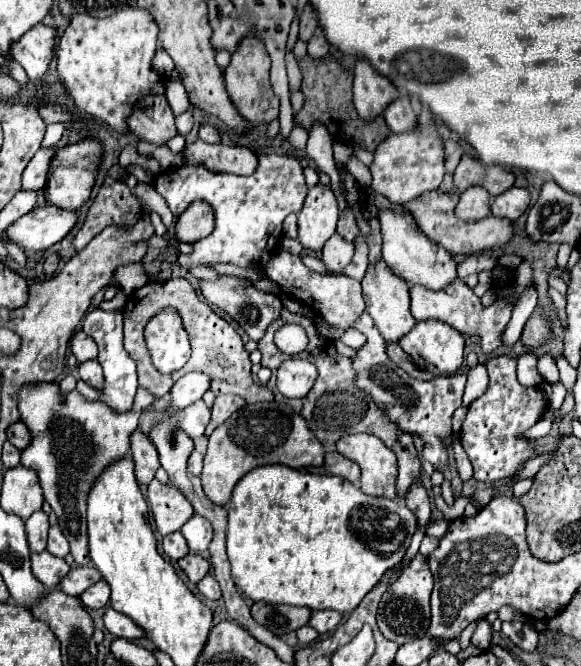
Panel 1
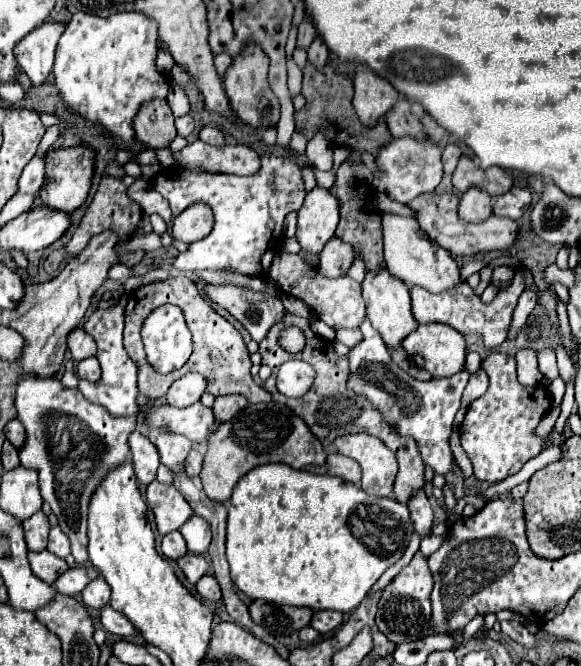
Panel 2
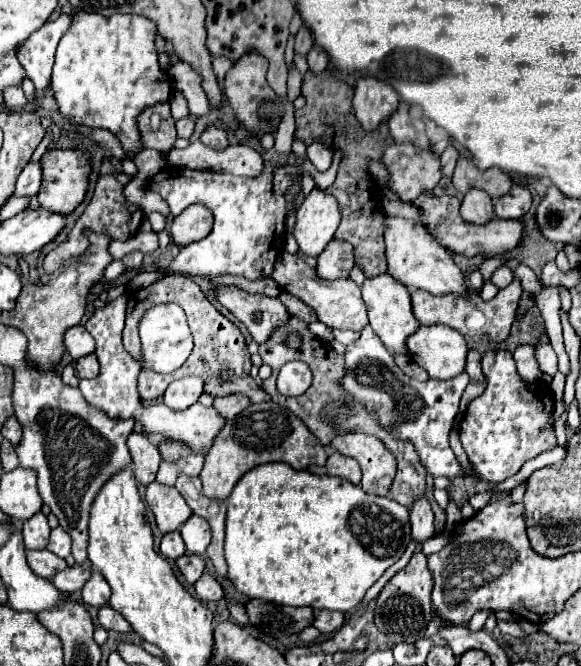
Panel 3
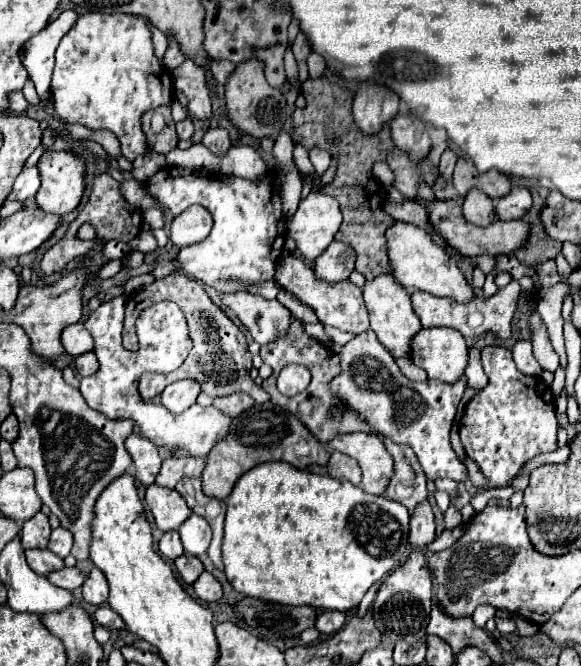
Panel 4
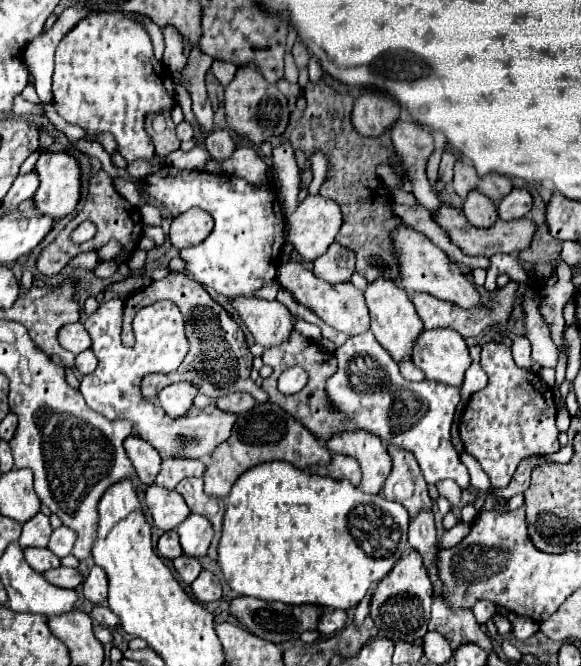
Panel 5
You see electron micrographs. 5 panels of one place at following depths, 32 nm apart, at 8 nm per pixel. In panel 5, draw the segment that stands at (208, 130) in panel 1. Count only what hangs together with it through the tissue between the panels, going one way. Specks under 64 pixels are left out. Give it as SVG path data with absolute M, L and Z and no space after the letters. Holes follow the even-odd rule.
M214 130L210 136L206 136L206 148L212 158L216 160L228 160L232 152L236 150L230 134L226 130Z

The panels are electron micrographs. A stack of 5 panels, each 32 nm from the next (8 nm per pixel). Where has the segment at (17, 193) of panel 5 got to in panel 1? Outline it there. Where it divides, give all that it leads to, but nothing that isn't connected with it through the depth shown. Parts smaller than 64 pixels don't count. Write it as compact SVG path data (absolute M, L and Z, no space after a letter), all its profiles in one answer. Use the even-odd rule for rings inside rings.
M46 148L46 150L38 150L36 156L30 160L30 164L26 166L24 174L22 174L22 190L42 190L44 182L46 182L46 174L48 174L48 162L54 154L54 148Z

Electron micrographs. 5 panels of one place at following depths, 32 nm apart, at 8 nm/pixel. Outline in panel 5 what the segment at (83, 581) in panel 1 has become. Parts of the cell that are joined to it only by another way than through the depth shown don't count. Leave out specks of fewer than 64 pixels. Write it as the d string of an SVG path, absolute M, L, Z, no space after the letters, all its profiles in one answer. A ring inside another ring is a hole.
M52 568L42 572L42 576L54 584L54 586L62 586L62 588L78 588L82 584L82 574L74 568Z

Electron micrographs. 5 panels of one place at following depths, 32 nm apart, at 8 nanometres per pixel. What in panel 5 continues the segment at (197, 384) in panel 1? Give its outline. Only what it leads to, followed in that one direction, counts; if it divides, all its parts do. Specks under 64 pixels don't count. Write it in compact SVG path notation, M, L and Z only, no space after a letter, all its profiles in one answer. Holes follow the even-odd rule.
M178 382L178 384L170 384L164 390L160 390L156 396L156 402L160 408L164 408L168 416L178 418L190 410L194 396L196 396L196 386L188 382Z

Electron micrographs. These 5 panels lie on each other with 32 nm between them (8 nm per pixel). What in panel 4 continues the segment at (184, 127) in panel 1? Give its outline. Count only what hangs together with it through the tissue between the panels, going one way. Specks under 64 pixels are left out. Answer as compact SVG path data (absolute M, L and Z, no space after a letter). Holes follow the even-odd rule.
M186 118L186 120L178 122L178 124L176 124L176 132L178 132L178 138L180 138L180 140L190 140L192 134L194 134L194 124L192 124L192 120Z

